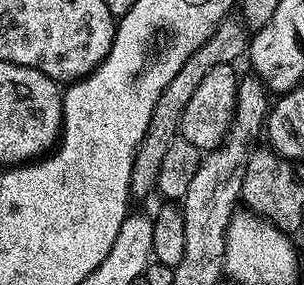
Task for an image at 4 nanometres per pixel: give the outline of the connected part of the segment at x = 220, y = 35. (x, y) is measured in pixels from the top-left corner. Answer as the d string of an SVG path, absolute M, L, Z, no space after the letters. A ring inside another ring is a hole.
M228 18L217 25L213 34L209 34L209 38L204 44L197 46L197 50L193 50L193 54L189 54L185 66L181 66L181 70L177 70L177 75L169 81L169 86L165 86L161 98L157 98L157 106L153 106L153 114L149 118L145 138L141 138L141 142L137 146L137 154L133 158L133 174L131 175L132 197L147 196L150 192L156 191L155 183L157 174L161 174L161 161L165 159L165 153L169 150L169 146L173 146L173 142L179 136L179 127L181 118L185 114L185 106L189 106L189 98L193 98L197 86L201 86L205 74L209 74L209 70L213 70L213 66L234 65L235 59L242 52L244 55L248 48L249 29L247 25L243 23L242 19Z

